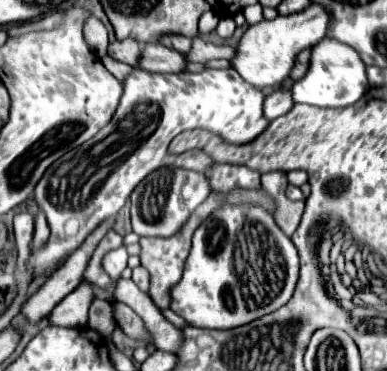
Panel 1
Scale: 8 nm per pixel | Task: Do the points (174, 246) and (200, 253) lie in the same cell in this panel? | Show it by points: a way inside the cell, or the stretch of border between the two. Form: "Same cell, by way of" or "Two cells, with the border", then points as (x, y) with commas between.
Two cells, with the border (170, 302), (170, 289), (177, 285), (178, 281), (182, 278), (184, 265), (189, 257), (194, 231), (221, 203)

